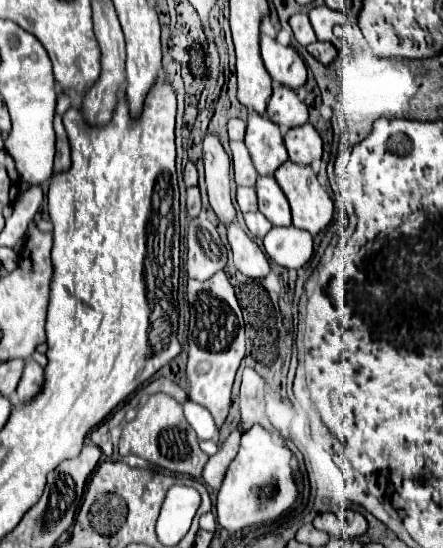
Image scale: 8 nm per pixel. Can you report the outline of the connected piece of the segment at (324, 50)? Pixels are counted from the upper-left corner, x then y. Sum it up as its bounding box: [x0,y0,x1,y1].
[308,42,338,64]

